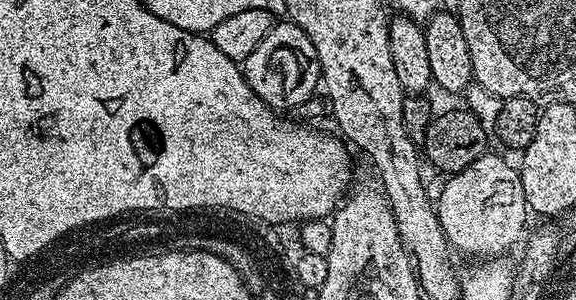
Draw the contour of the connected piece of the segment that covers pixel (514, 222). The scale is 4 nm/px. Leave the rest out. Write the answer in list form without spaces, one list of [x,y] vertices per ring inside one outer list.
[[[487,152],[472,160],[464,172],[449,175],[445,181],[438,198],[436,194],[436,209],[446,241],[457,253],[459,250],[474,258],[470,260],[494,260],[512,249],[518,237],[520,242],[528,207],[522,175],[515,167],[513,170],[500,155]]]

